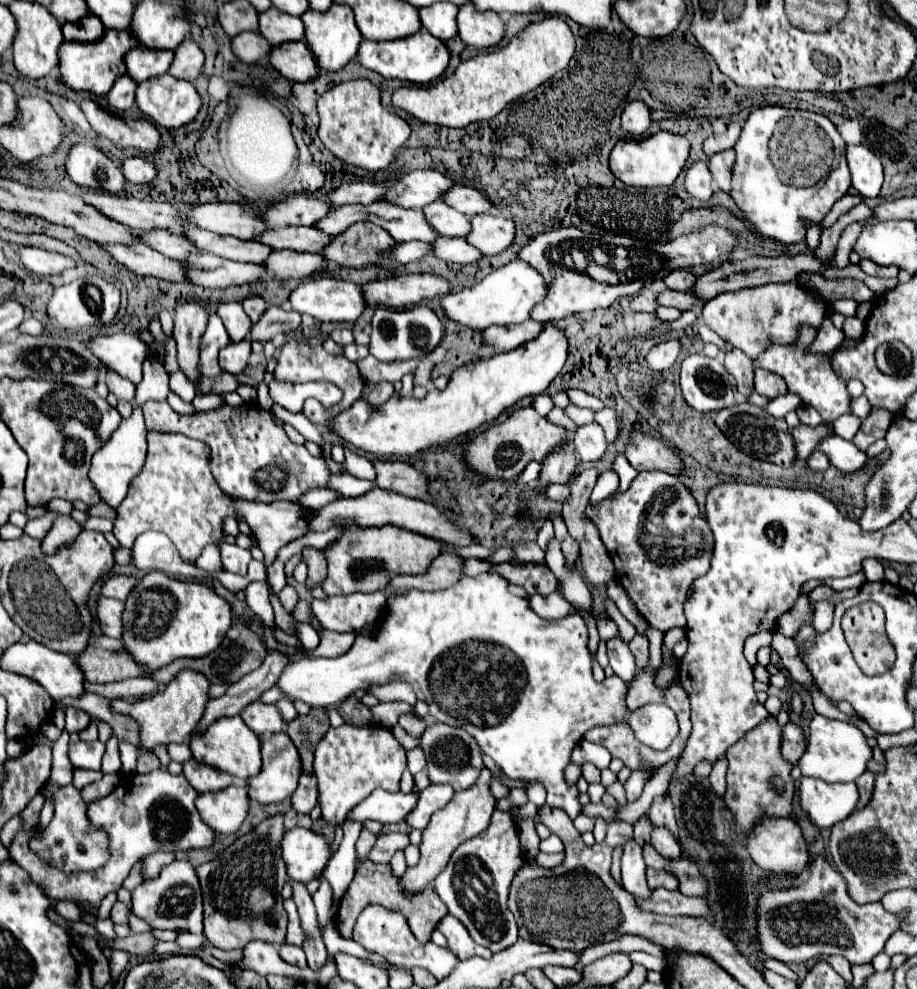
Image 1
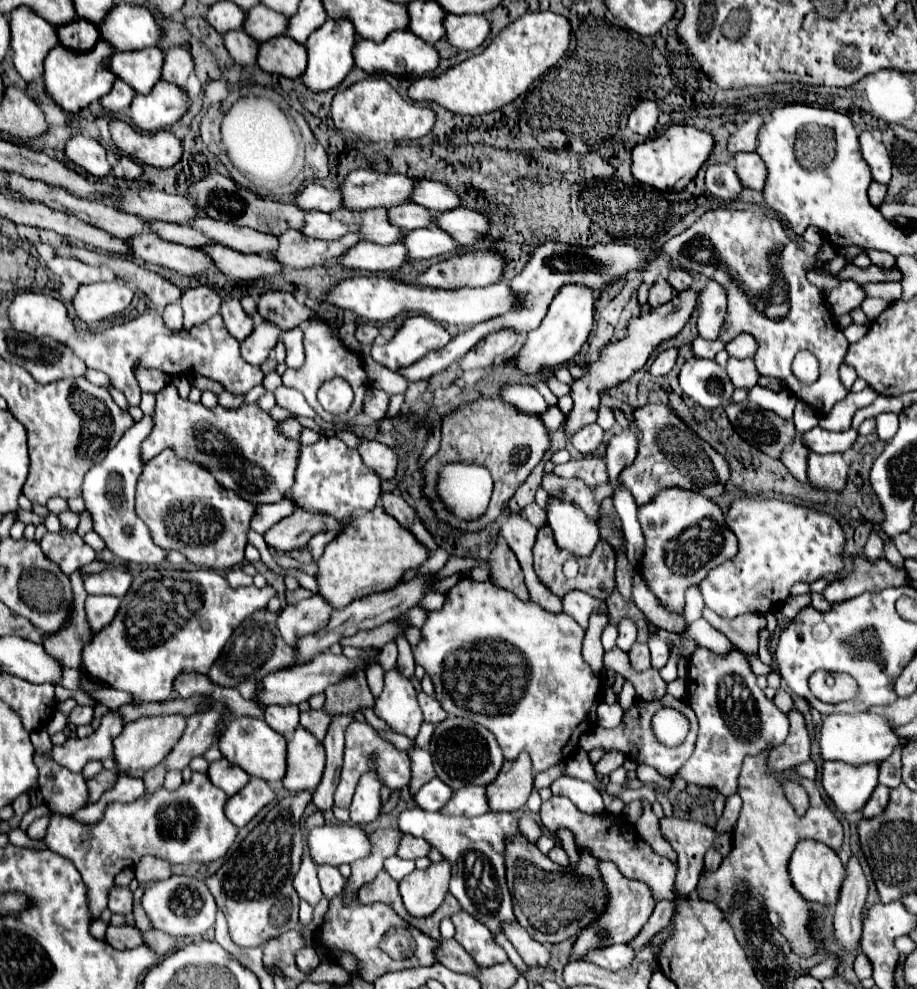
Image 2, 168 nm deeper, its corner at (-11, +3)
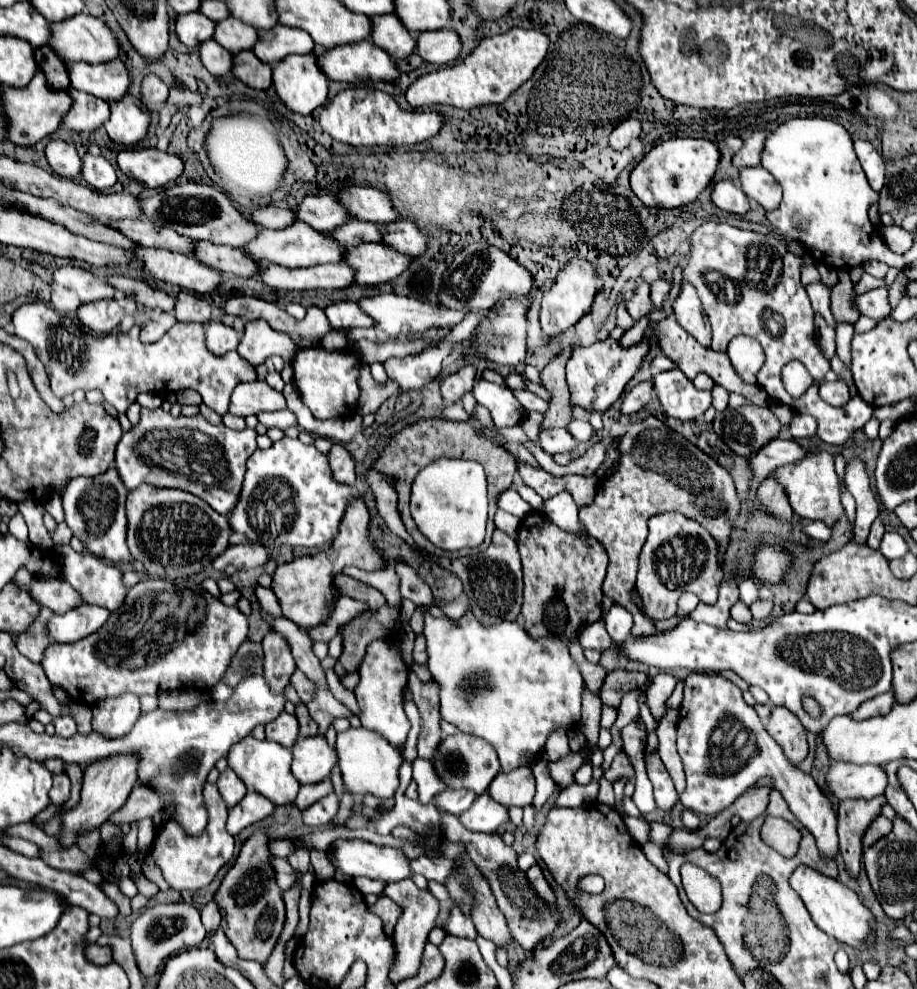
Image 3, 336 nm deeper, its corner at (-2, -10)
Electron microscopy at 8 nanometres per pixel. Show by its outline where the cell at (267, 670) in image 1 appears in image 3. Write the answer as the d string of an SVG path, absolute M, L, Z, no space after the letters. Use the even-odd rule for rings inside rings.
M137 785L131 791L127 803L117 813L113 813L109 821L115 825L133 823L151 817L161 809L163 809L163 797L159 797L159 793L155 793L155 789L151 789L149 785Z

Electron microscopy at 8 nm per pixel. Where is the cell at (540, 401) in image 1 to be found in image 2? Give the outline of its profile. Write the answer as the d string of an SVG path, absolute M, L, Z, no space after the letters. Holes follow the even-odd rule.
M506 384L500 388L500 398L526 414L540 414L548 408L538 390L528 384Z

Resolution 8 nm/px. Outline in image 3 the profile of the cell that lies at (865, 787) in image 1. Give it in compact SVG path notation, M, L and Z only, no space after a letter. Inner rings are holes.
M879 815L875 817L875 821L871 821L871 825L867 827L867 833L863 835L863 847L869 847L873 845L877 839L885 837L889 831L891 831L893 823L885 817L885 815Z

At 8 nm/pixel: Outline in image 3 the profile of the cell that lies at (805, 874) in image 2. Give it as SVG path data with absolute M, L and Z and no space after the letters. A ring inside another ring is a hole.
M797 867L793 871L793 875L789 877L789 885L801 897L801 901L805 903L805 907L807 907L813 923L821 931L825 931L827 935L835 937L837 941L841 941L845 945L853 945L853 947L865 949L865 941L869 937L869 923L873 921L873 915L861 903L859 895L853 889L841 885L833 877L821 875L819 871L815 871L811 867Z

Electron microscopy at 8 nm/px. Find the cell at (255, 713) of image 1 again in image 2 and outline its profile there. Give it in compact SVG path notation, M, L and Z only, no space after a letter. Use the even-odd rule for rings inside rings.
M268 706L266 708L266 722L272 730L288 736L292 734L296 728L298 728L298 716L300 716L300 710L298 706Z

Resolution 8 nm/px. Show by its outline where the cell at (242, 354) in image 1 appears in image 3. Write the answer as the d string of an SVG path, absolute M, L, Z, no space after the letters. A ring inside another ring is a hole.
M257 319L245 325L245 335L237 347L237 353L253 367L257 367L273 355L283 357L283 361L291 361L291 357L297 353L297 345L289 335L279 333L271 329L267 321Z

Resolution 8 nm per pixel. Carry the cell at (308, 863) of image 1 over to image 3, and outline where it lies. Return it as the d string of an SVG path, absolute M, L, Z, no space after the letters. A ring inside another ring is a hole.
M337 839L331 845L331 855L333 855L333 861L331 861L333 867L341 869L347 877L365 875L371 879L381 879L385 883L393 883L393 881L401 881L401 879L411 877L407 857L393 847L381 847L381 845L363 841L363 839Z

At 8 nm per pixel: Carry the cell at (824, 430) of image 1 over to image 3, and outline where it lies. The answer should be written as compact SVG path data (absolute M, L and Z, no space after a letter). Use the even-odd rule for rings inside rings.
M767 477L763 481L763 485L759 485L757 489L757 501L761 503L761 507L769 513L773 513L775 517L783 519L783 521L791 521L793 517L793 509L791 503L787 501L787 493L783 493L783 485L777 485L775 477Z

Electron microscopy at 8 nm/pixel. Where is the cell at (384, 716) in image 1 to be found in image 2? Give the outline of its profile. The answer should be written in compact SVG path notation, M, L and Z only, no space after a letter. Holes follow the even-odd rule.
M422 692L422 694L418 694L418 702L420 702L420 708L424 712L424 720L426 722L438 724L438 722L442 722L448 716L434 696L428 696L428 694Z

